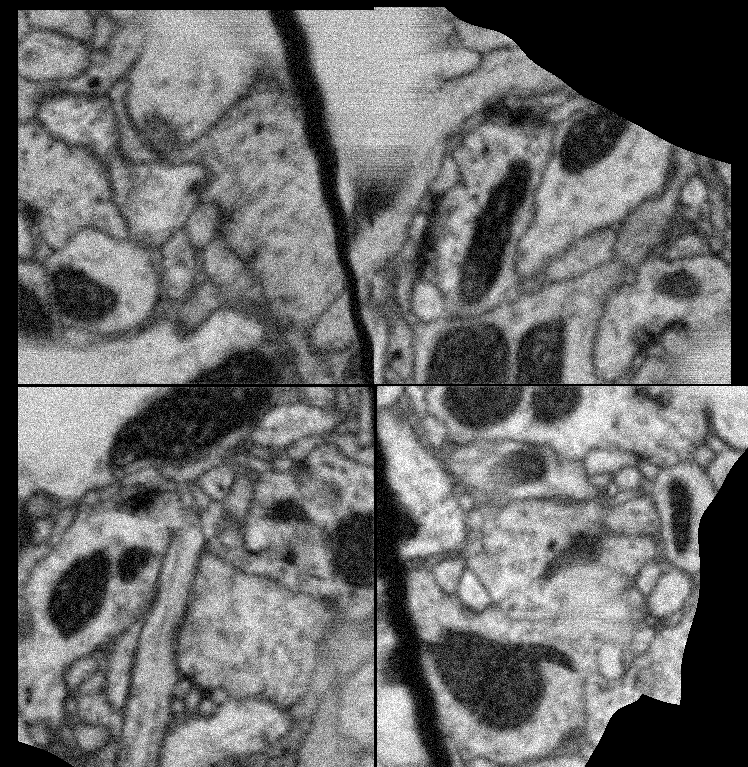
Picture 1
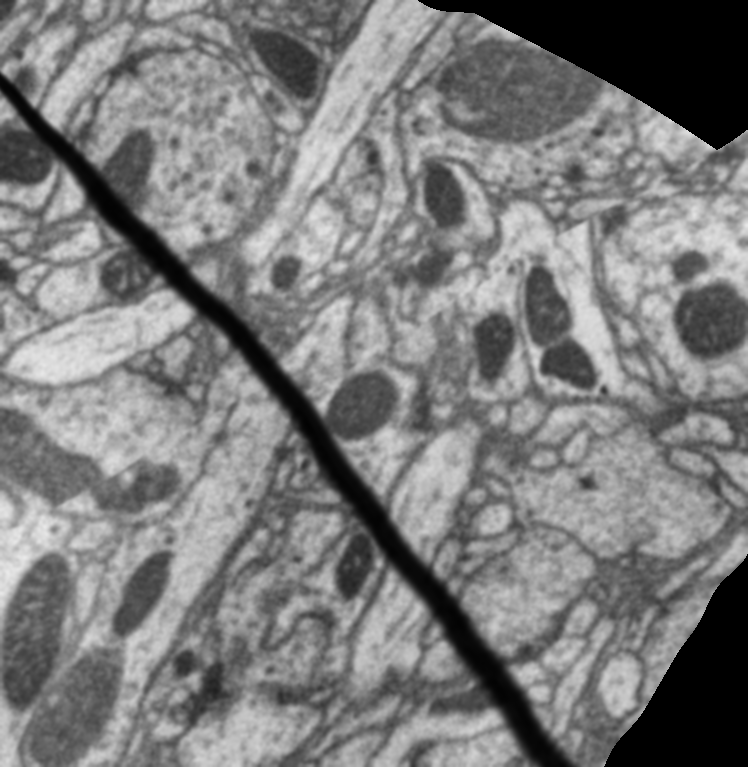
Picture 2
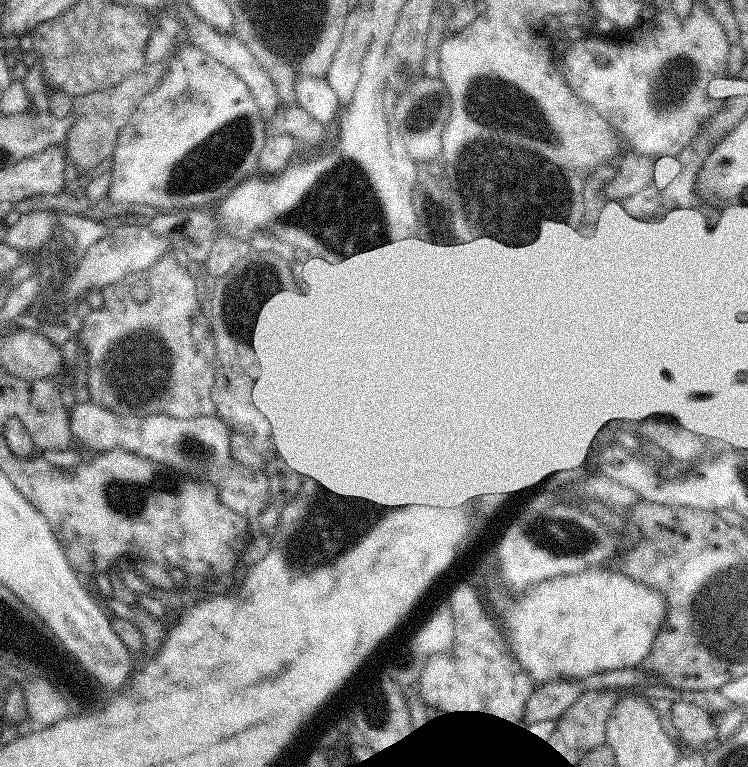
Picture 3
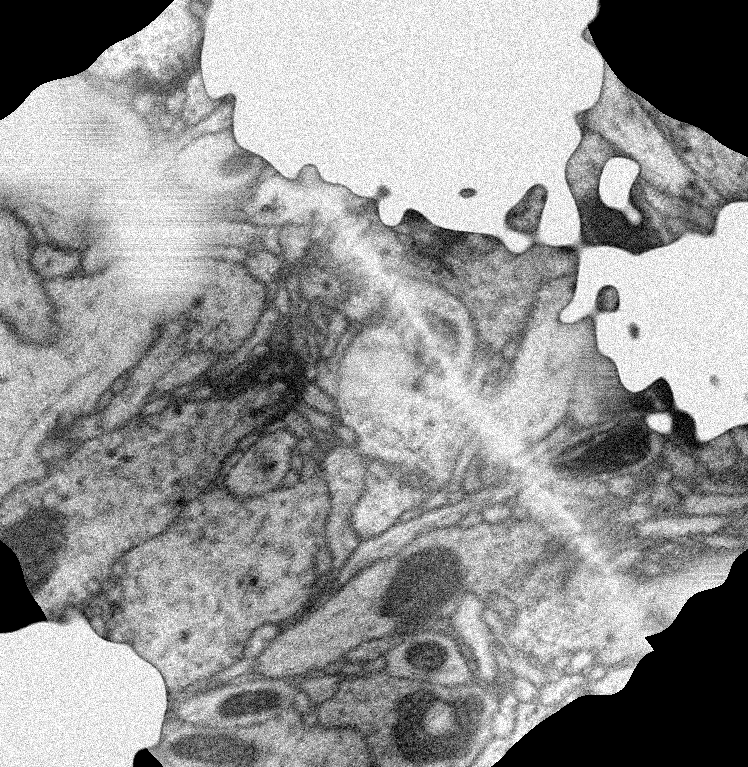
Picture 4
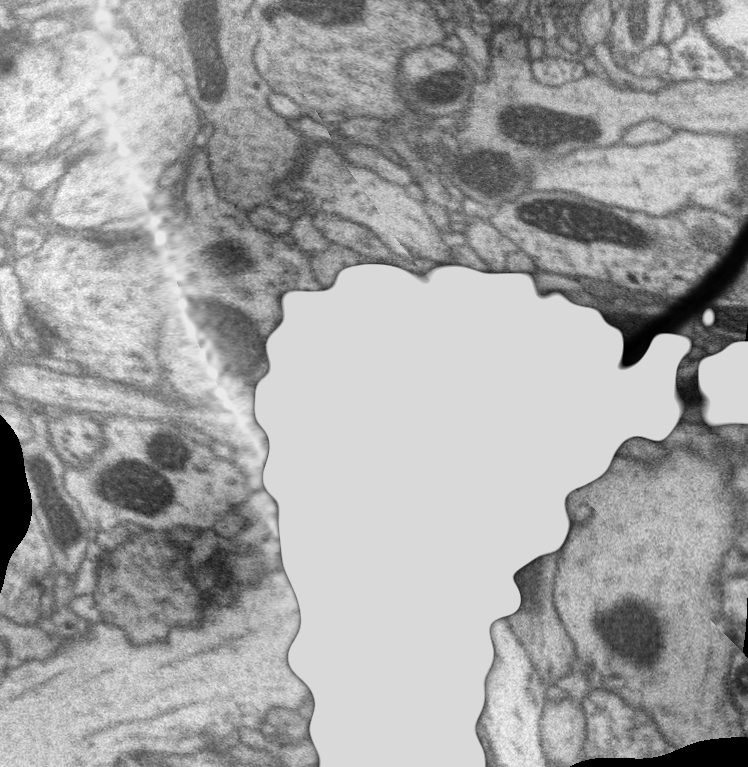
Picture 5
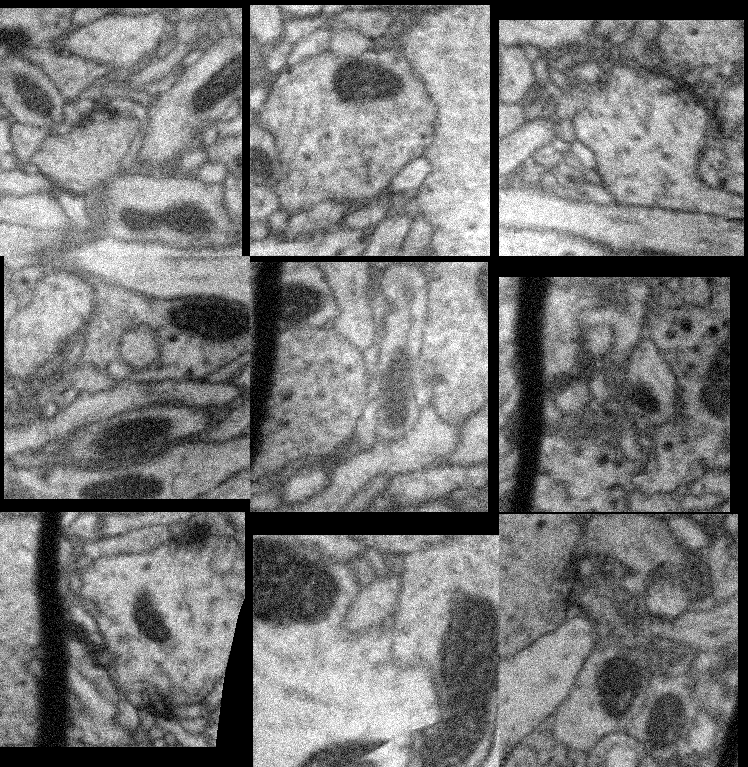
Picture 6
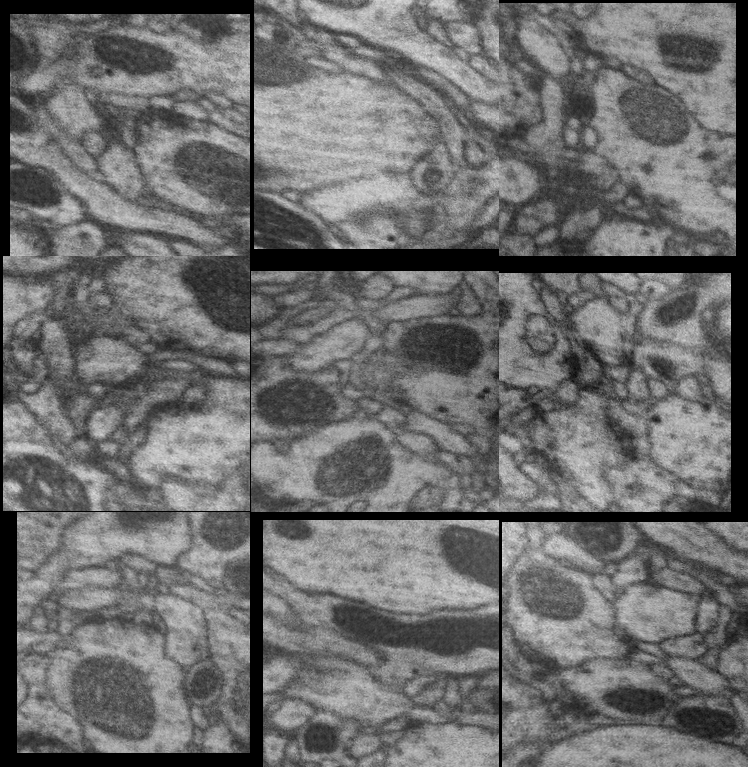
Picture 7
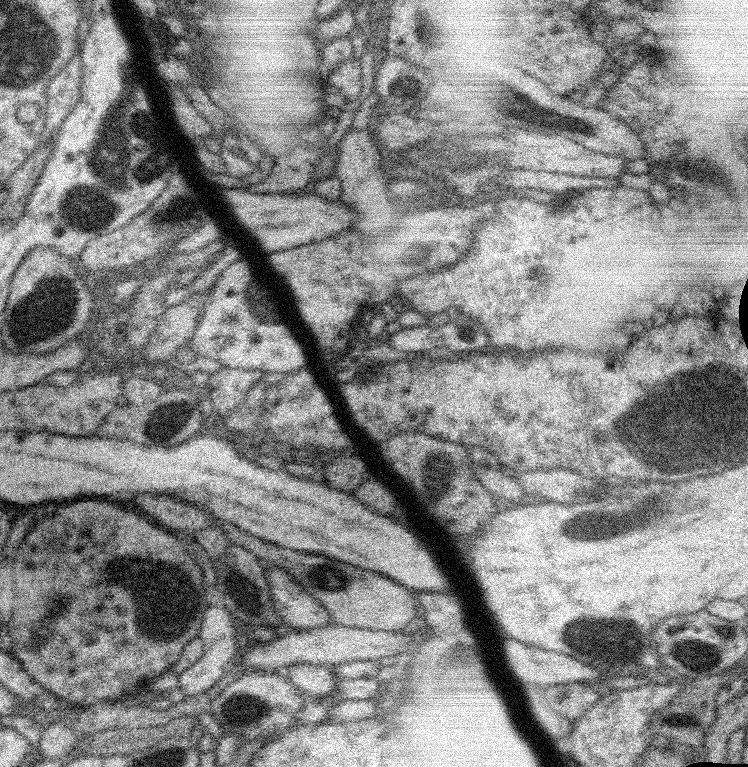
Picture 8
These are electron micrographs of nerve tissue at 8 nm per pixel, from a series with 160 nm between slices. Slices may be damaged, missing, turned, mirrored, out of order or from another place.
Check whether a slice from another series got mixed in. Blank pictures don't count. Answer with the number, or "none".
7

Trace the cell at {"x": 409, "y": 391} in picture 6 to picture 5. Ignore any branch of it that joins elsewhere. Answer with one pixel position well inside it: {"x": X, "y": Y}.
{"x": 61, "y": 516}

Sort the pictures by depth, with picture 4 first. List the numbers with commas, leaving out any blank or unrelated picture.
4, 8, 2, 6, 5, 1, 3

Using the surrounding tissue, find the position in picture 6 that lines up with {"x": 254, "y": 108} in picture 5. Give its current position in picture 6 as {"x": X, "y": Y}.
{"x": 462, "y": 169}

